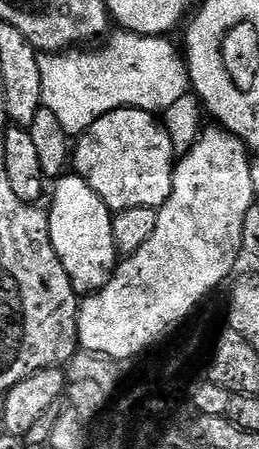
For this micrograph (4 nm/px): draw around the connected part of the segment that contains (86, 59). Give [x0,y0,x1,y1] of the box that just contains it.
[39,30,191,138]

